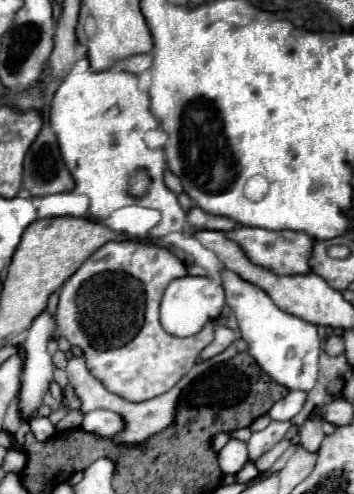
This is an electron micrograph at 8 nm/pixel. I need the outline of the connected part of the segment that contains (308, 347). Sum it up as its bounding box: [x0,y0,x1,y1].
[224,273,322,391]

